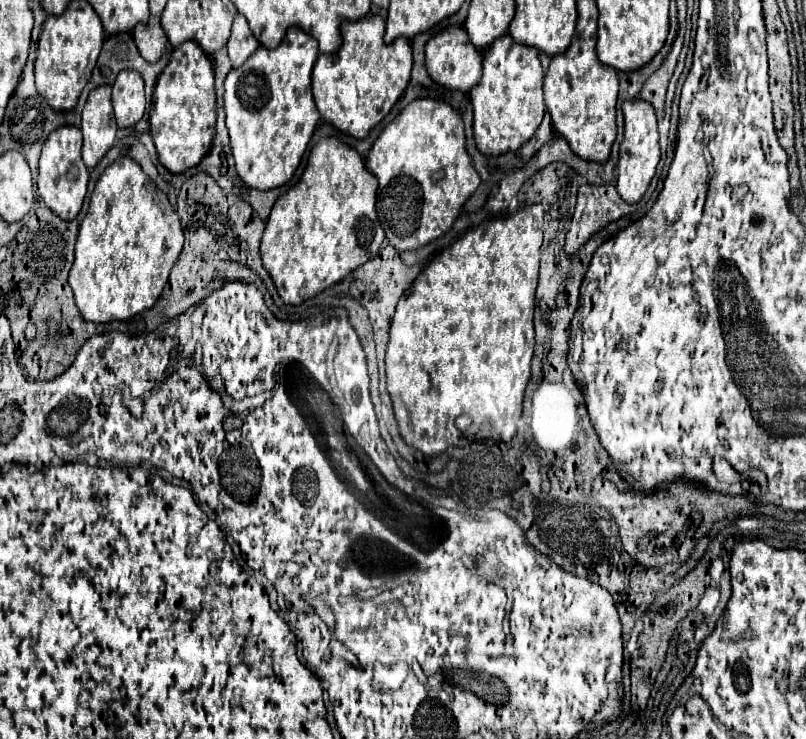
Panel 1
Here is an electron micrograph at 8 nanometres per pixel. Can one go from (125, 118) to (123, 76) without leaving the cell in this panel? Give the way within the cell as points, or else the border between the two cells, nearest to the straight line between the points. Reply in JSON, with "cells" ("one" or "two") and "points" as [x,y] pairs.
{"cells":"one","points":[[119,100],[126,92]]}

